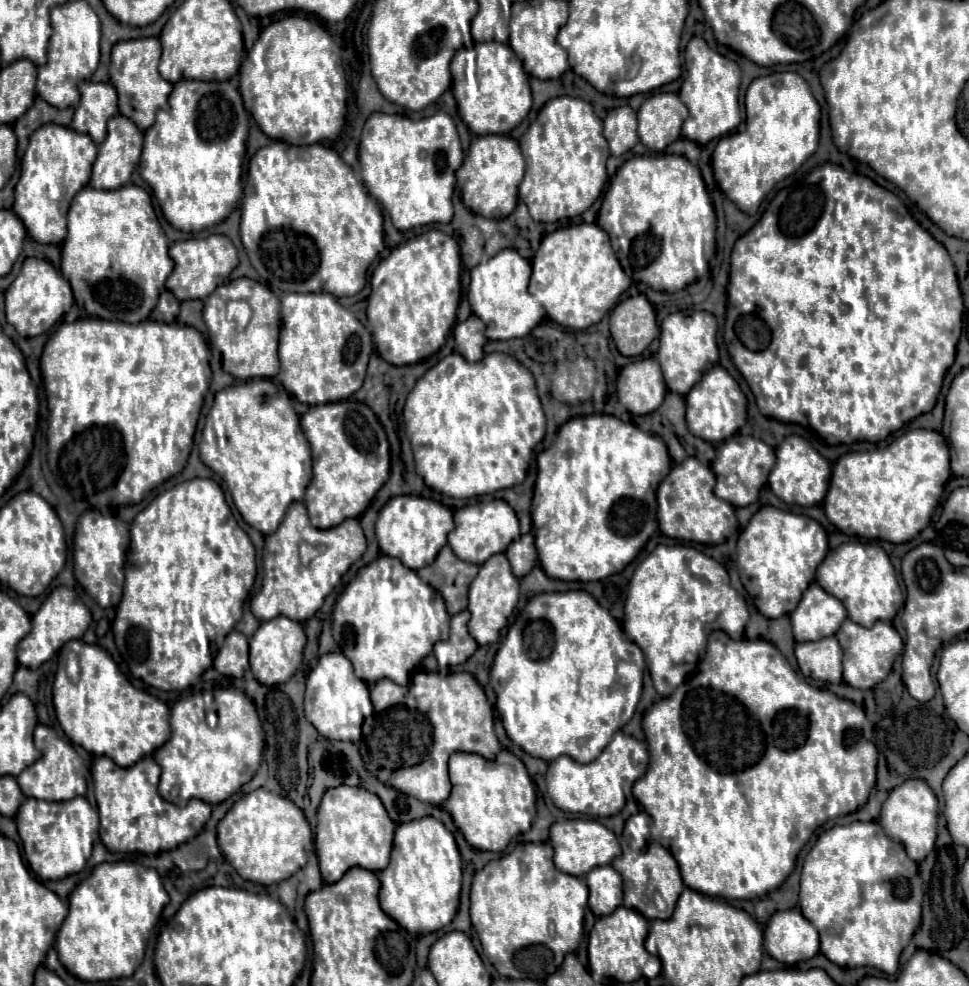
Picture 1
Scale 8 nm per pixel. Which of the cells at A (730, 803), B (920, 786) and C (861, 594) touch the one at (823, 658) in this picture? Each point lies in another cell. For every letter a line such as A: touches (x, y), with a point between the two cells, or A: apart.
A: touches (802, 674)
B: apart
C: apart

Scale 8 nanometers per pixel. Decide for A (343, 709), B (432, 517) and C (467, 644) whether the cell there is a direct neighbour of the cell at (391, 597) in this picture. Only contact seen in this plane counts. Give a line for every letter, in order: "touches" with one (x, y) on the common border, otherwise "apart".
A: touches (352, 666)
B: touches (400, 561)
C: touches (447, 637)

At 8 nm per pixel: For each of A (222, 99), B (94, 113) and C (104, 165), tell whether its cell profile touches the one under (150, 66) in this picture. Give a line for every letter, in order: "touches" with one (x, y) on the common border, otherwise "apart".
A: touches (160, 108)
B: touches (116, 95)
C: touches (132, 121)

